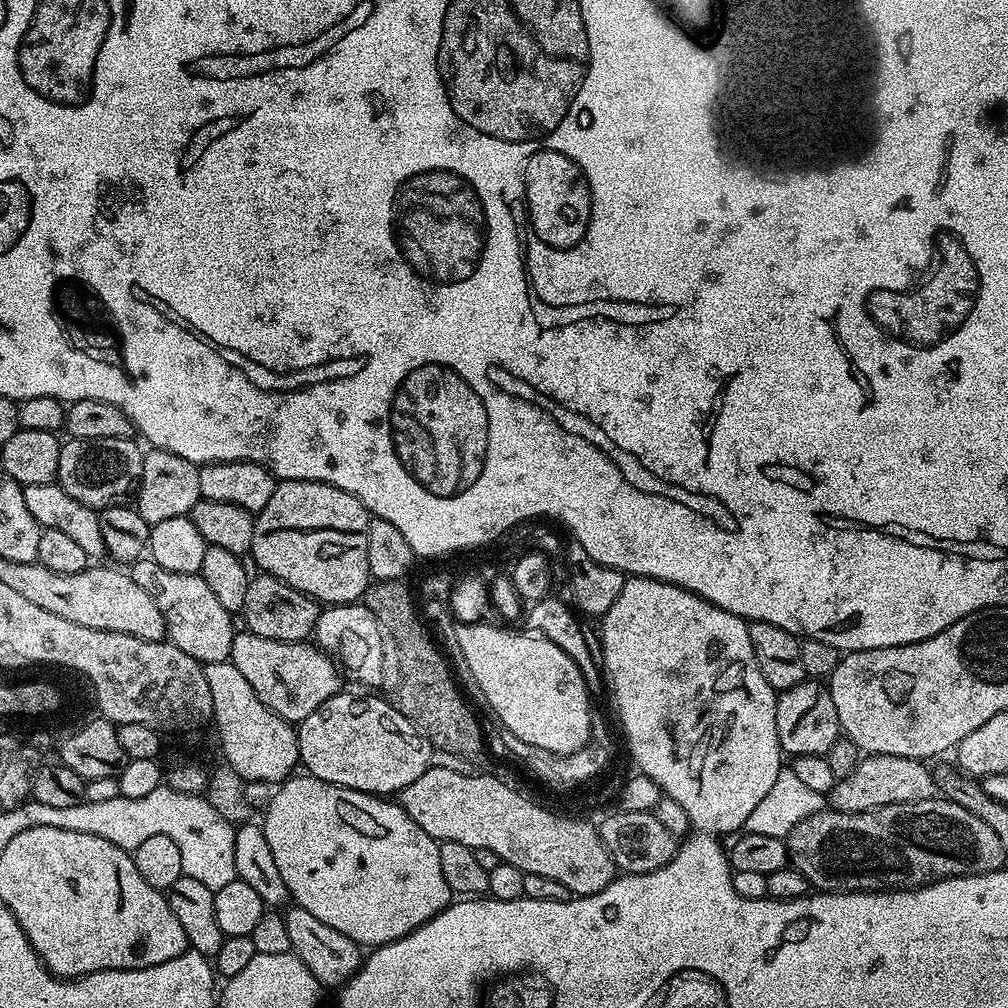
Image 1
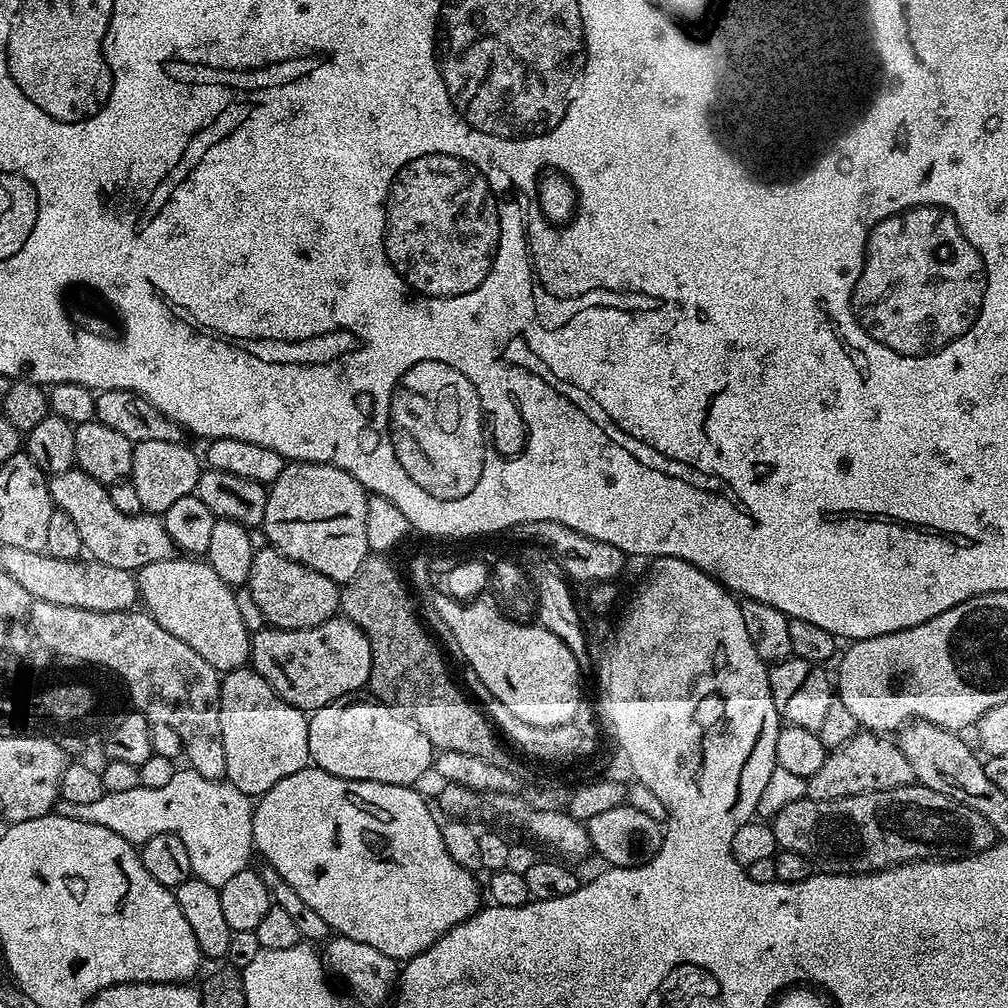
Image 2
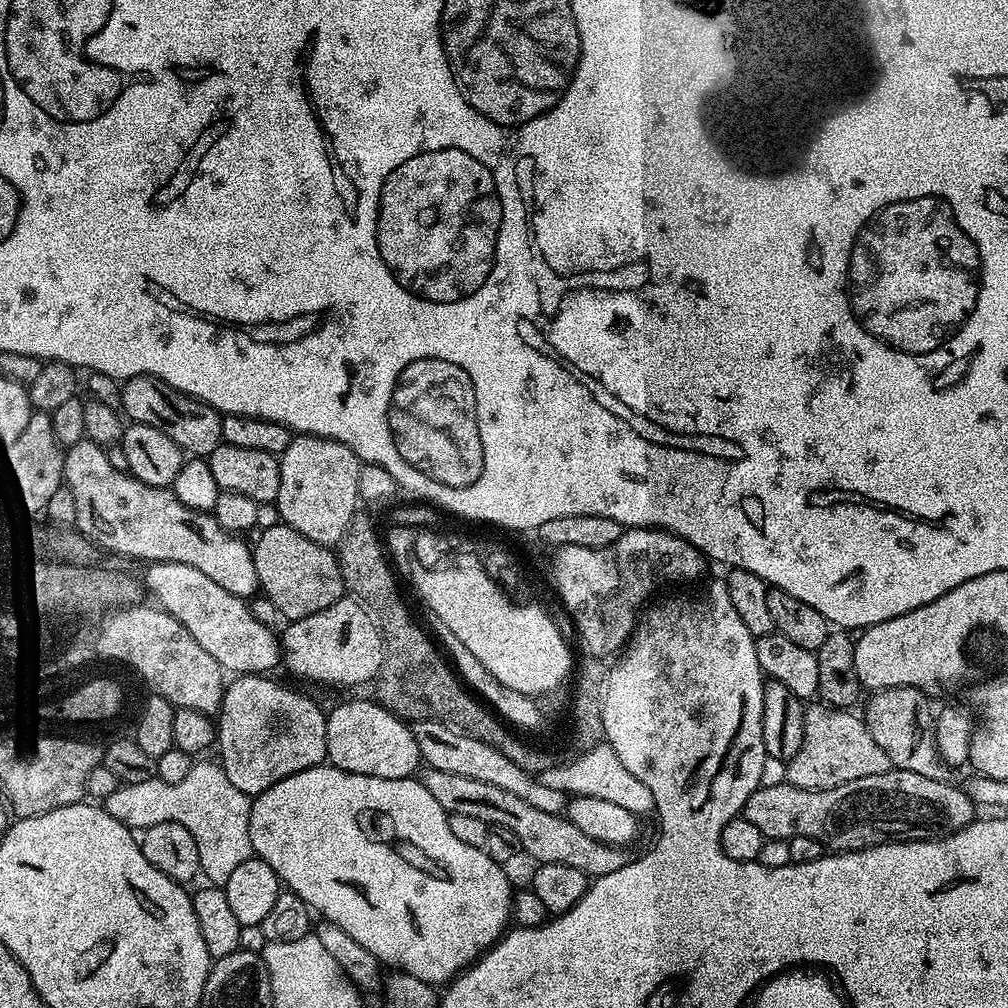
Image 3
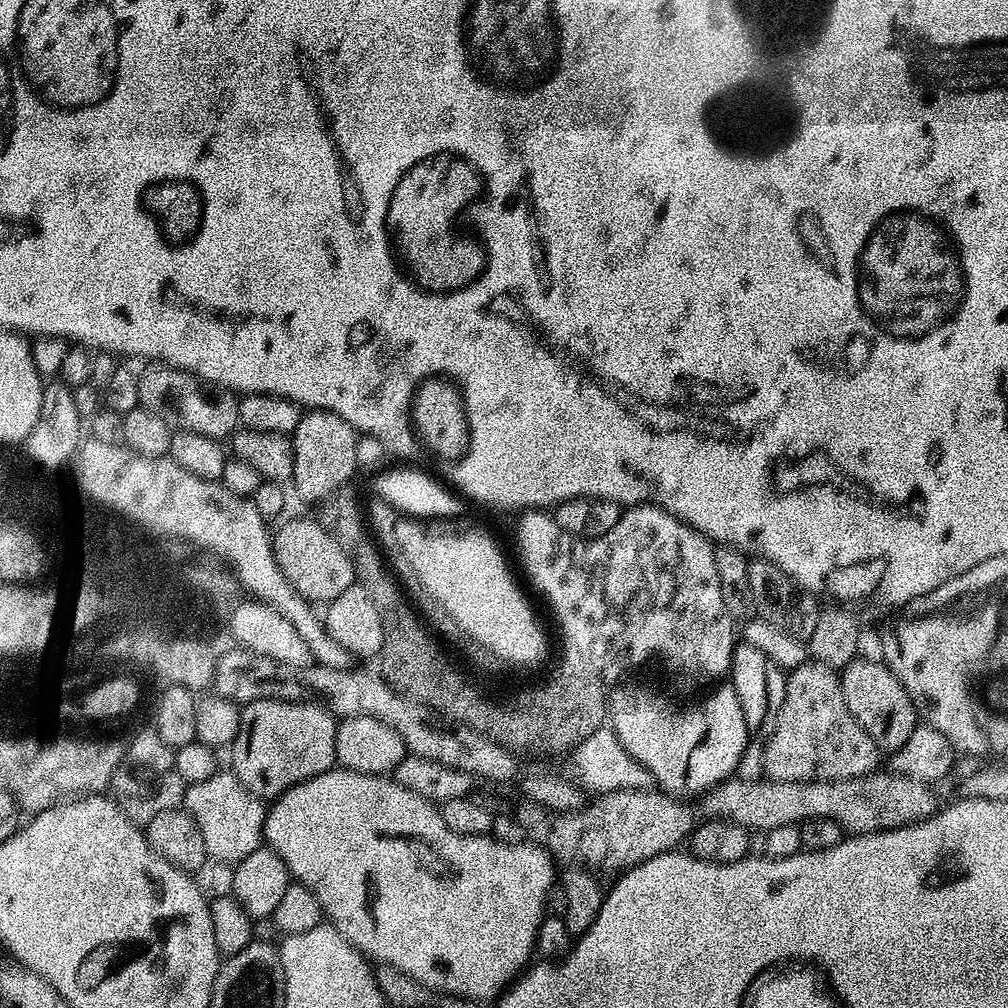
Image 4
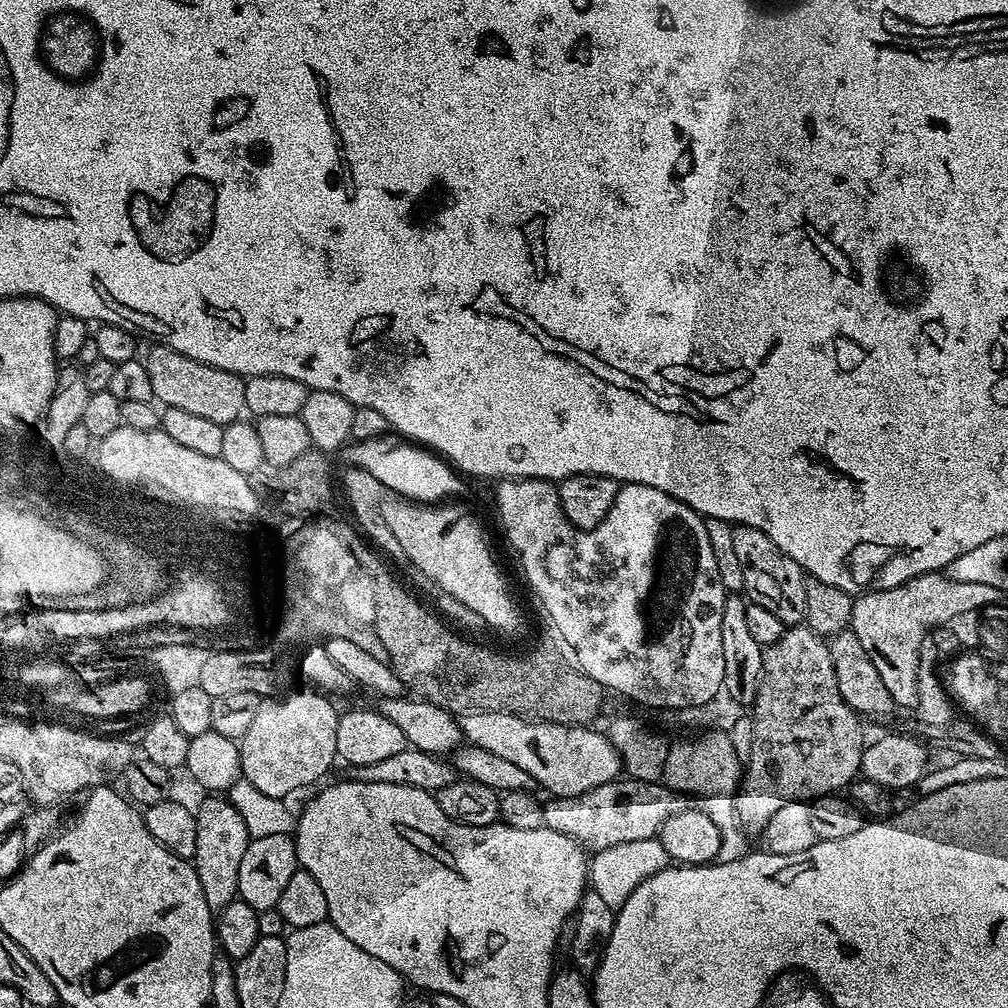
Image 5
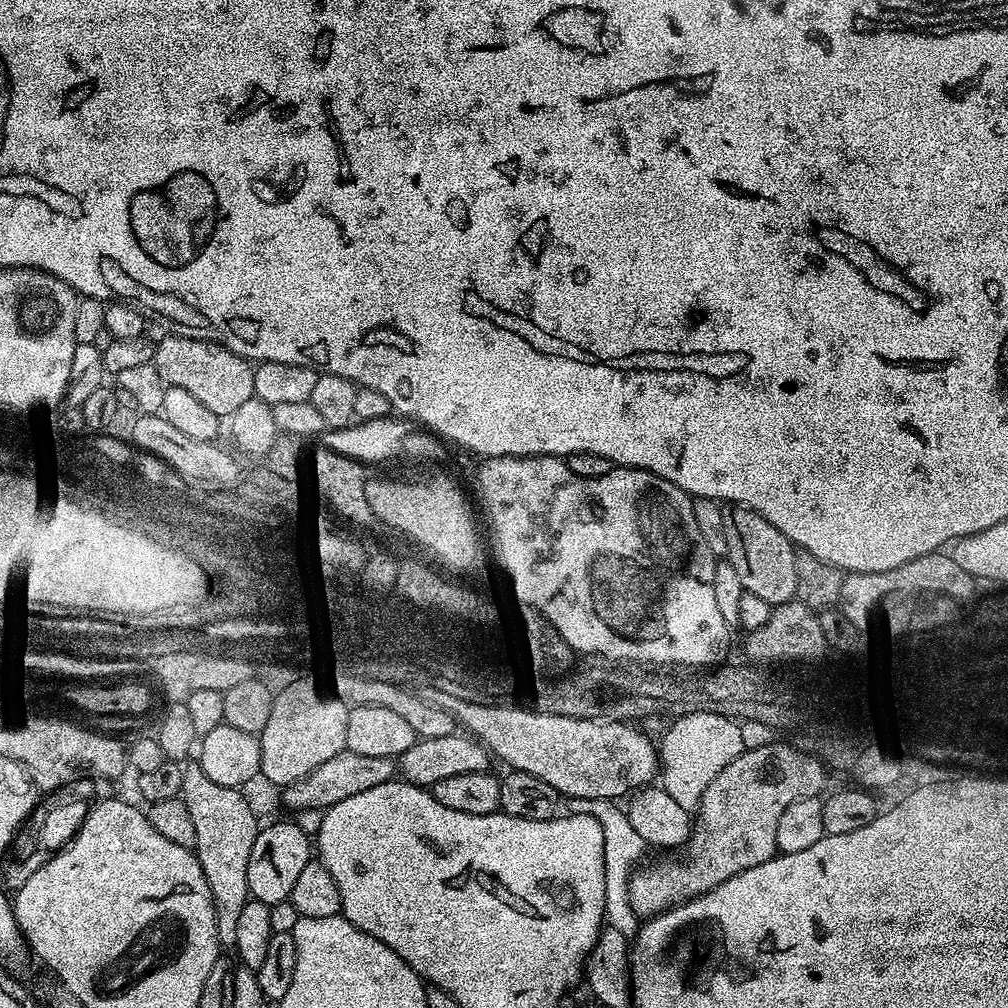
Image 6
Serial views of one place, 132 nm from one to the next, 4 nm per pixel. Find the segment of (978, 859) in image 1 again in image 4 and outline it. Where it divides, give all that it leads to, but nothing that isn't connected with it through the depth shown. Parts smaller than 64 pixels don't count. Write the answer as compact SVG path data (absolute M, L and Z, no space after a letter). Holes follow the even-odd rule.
M877 770L866 776L849 780L807 780L806 782L782 782L781 780L736 780L729 778L714 785L710 791L703 793L695 801L696 812L704 820L728 820L749 830L757 828L760 834L774 830L774 826L787 824L799 825L802 820L810 818L830 818L837 820L844 827L845 833L863 834L865 832L885 832L901 828L907 824L917 824L926 820L937 811L936 796L929 785L918 782L914 778L899 776L891 770Z

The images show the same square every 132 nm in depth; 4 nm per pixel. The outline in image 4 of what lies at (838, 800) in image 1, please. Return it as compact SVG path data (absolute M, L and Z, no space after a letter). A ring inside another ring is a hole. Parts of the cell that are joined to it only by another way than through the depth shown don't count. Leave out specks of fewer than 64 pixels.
M809 659L803 664L796 665L787 673L788 681L783 681L782 696L784 701L774 712L772 733L768 741L762 745L764 754L764 775L769 780L782 782L806 782L807 780L849 780L866 776L877 771L876 764L882 756L874 738L855 720L847 709L846 699L843 697L843 686L837 669L828 667L816 659Z

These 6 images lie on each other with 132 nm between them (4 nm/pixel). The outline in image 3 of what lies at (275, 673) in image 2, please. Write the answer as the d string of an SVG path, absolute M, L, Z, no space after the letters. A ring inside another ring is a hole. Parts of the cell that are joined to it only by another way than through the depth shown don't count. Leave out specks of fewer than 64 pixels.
M341 598L334 602L334 606L326 606L326 610L318 610L318 614L310 614L301 620L293 620L287 625L288 629L282 632L282 664L288 667L288 672L292 676L301 676L304 680L313 680L316 684L333 684L336 688L352 688L355 684L364 684L375 681L376 675L380 672L380 667L384 661L384 634L380 630L371 612L365 605L355 598Z

